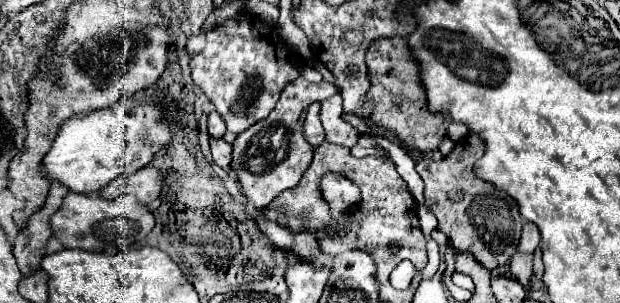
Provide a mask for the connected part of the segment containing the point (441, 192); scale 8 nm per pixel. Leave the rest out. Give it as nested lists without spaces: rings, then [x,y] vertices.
[[[475,134],[463,136],[451,154],[441,162],[433,162],[429,156],[417,158],[419,176],[425,182],[425,202],[439,220],[437,230],[447,234],[455,248],[469,250],[487,270],[503,266],[515,254],[523,218],[517,202],[503,190],[495,190],[491,184],[475,178],[473,164],[483,156],[483,142]]]

